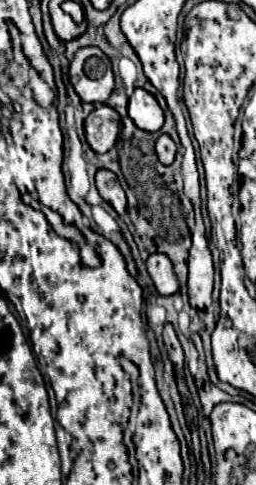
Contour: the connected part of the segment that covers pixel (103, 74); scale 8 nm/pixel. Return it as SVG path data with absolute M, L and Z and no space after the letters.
M80 48L70 62L70 84L82 102L104 104L114 90L114 74L108 56L96 48Z

